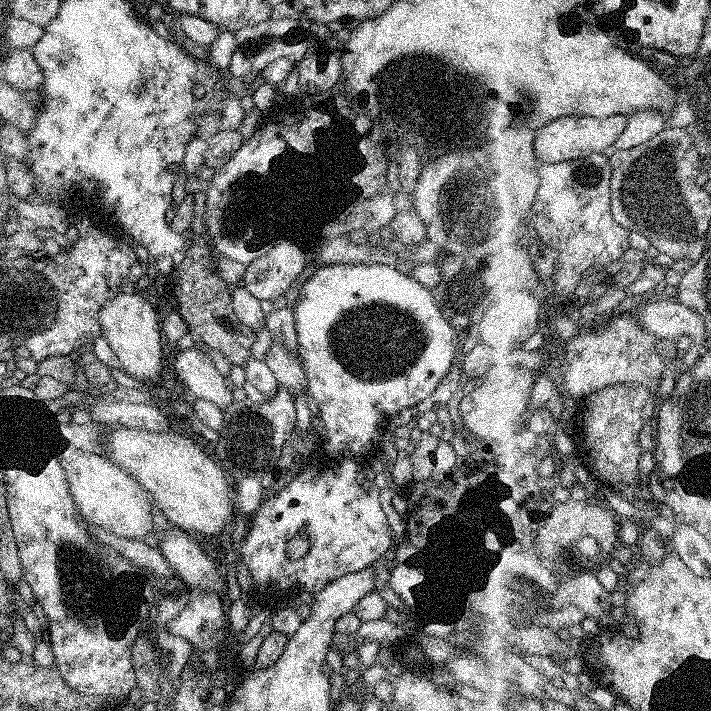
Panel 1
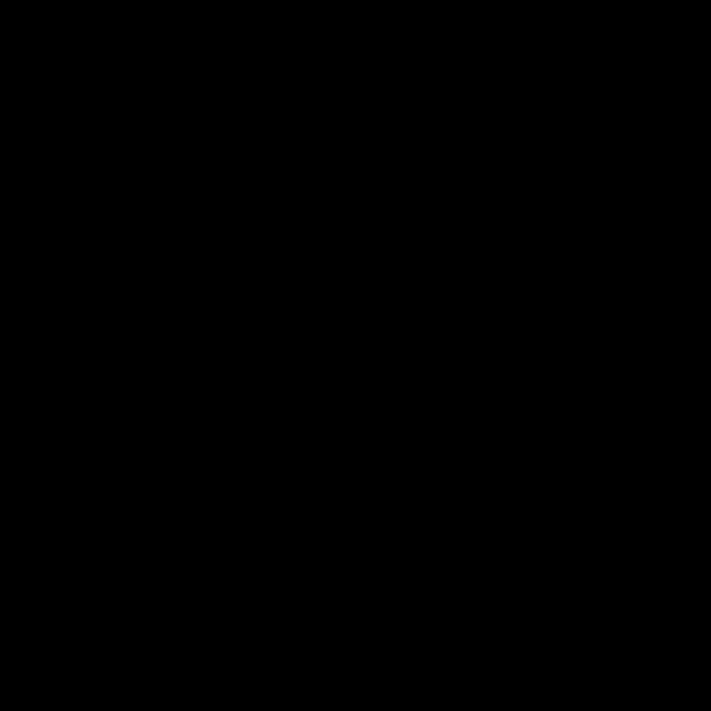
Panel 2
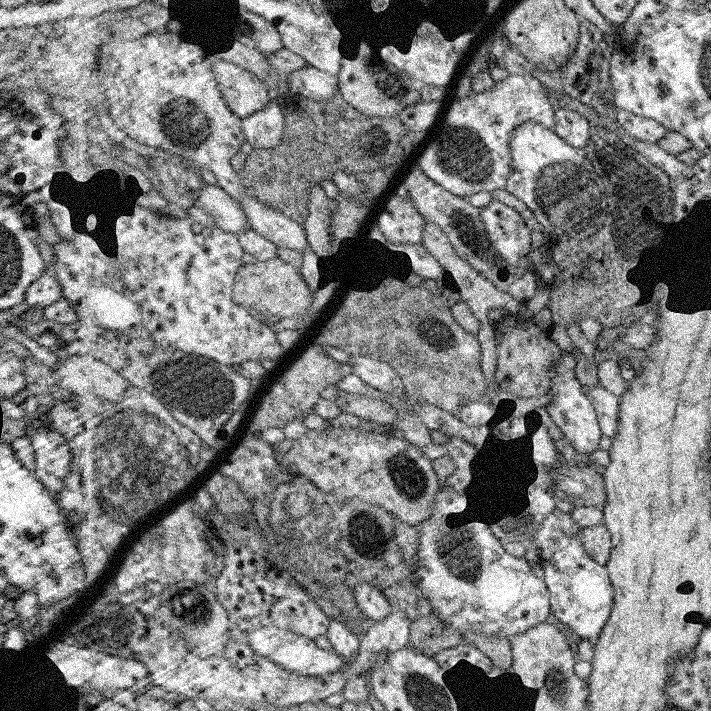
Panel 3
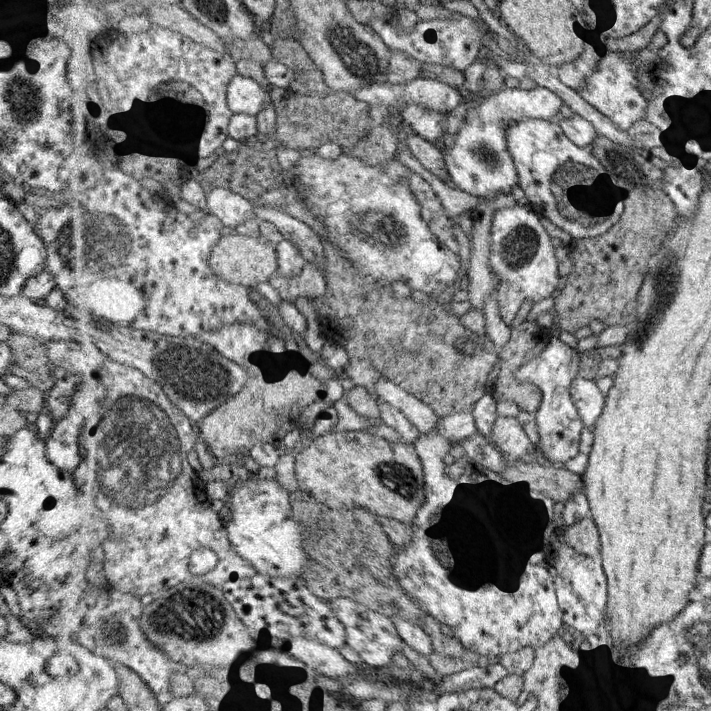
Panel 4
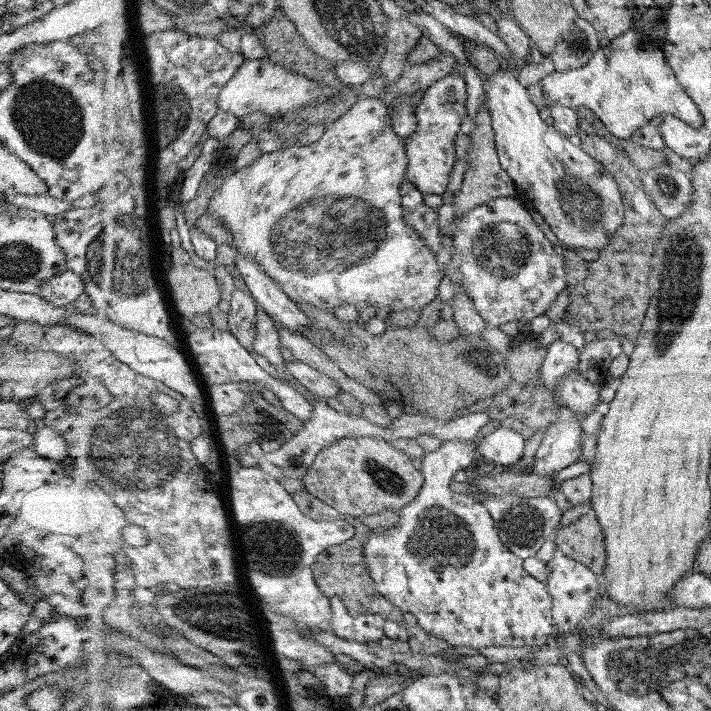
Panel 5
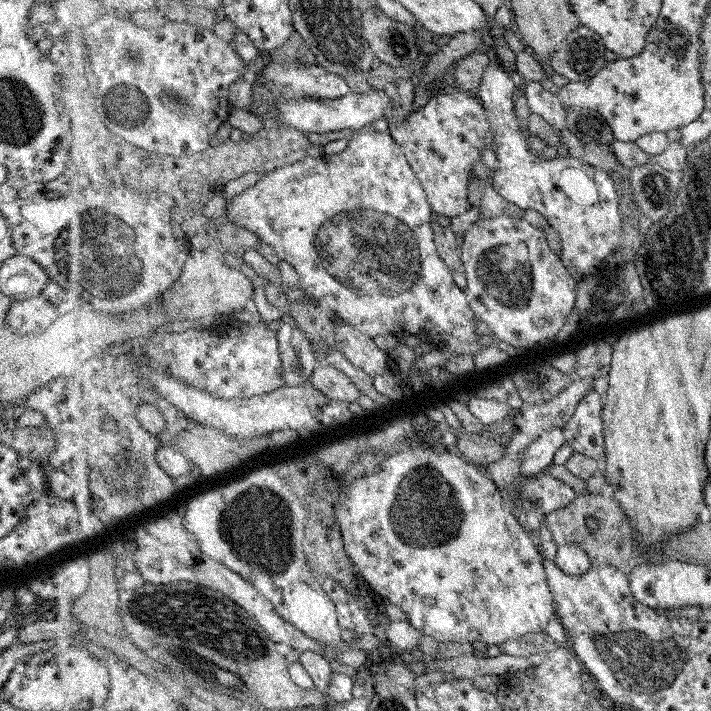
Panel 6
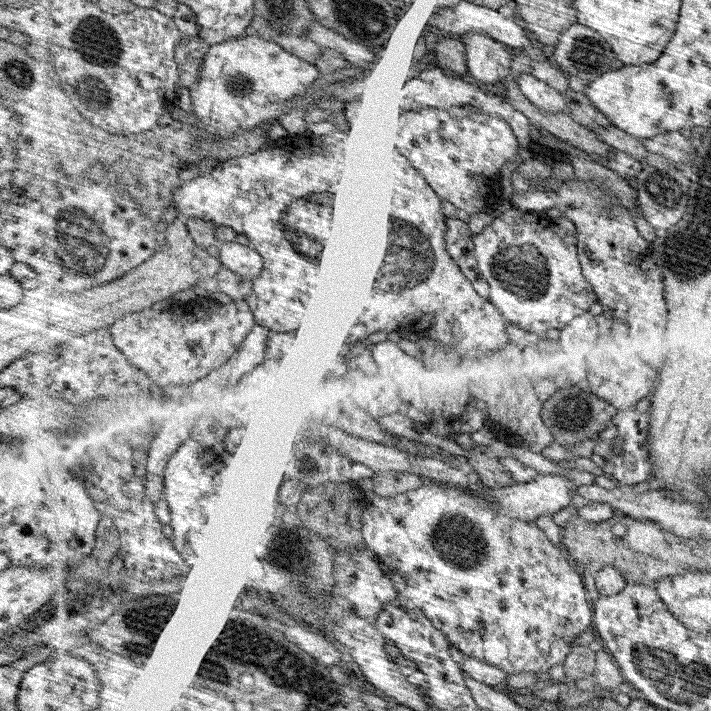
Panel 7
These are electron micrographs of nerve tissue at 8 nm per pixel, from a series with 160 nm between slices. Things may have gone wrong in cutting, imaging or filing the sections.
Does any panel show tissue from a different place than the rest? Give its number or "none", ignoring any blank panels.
1

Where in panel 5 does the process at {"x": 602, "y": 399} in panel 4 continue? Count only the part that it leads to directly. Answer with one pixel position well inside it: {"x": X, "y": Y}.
{"x": 573, "y": 389}

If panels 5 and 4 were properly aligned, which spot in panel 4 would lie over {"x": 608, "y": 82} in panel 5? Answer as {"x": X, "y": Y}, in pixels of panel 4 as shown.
{"x": 610, "y": 84}

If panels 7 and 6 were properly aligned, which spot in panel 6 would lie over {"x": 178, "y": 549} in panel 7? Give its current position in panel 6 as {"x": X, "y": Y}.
{"x": 184, "y": 536}

